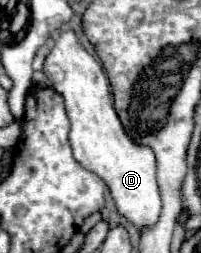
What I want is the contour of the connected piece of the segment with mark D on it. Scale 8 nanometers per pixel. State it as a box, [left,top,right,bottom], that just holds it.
[42,29,162,229]

